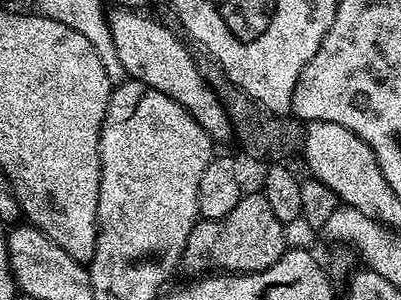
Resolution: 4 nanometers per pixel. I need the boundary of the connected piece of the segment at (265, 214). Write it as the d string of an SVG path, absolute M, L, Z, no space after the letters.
M246 191L241 201L222 220L198 219L187 238L183 268L189 274L244 274L262 272L286 251L285 226L275 218L264 191Z

